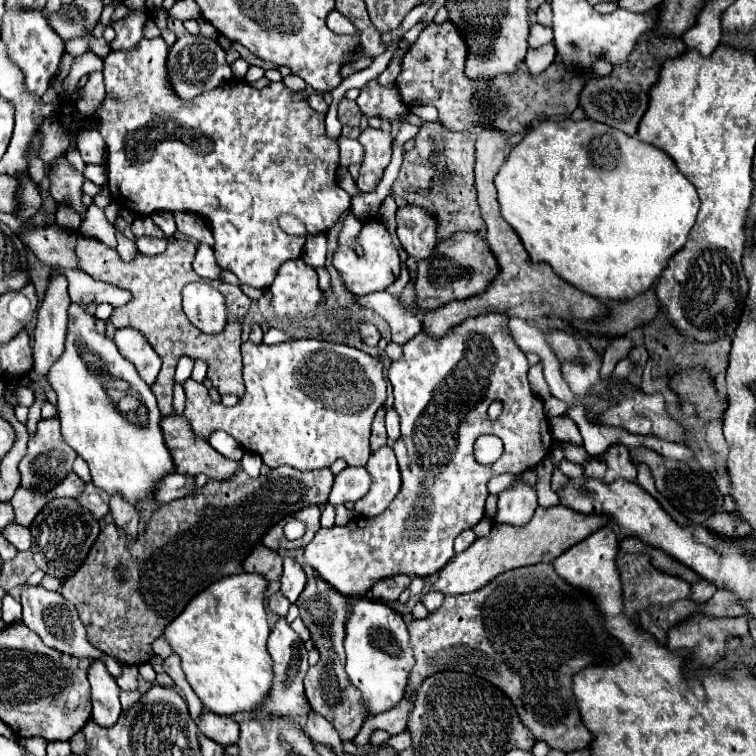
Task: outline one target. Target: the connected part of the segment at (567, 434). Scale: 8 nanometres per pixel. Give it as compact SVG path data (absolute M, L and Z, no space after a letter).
M556 416L556 418L550 418L548 422L550 422L550 432L554 440L572 442L576 446L582 446L582 436L578 432L578 426L568 416Z

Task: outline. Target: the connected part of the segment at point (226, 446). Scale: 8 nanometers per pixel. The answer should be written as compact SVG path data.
M222 430L212 432L212 436L208 438L208 442L210 442L222 456L226 456L226 458L230 458L230 460L240 462L242 456L244 456L244 448L242 448L230 434L226 434L226 432L222 432Z

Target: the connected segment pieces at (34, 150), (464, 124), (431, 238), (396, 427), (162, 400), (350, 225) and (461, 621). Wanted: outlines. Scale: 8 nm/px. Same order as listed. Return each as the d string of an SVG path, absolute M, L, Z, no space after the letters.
M38 132L32 136L32 142L28 146L28 156L26 156L26 162L28 162L28 174L30 178L40 184L46 176L46 166L44 162L40 160L40 148L42 148L42 140L44 140L44 134Z
M452 22L444 24L430 24L428 28L422 30L418 40L410 46L410 56L404 56L402 60L402 70L396 78L396 86L400 92L400 98L406 106L416 106L416 104L430 104L438 108L438 120L450 130L472 130L480 124L490 124L502 132L524 132L536 118L540 116L554 116L554 114L572 114L578 108L580 102L580 92L584 88L584 80L580 74L566 70L558 60L542 74L532 76L526 68L526 64L520 64L520 70L512 76L498 76L494 82L478 82L470 80L462 74L466 60L466 44Z
M408 204L398 208L396 222L398 222L398 230L396 230L398 238L404 250L408 252L408 256L412 256L416 262L428 258L438 240L436 236L438 222L430 218L430 214L424 208L408 206Z
M394 408L386 412L386 430L388 430L388 438L392 440L400 438L400 424L398 424L398 414Z
M78 234L78 242L76 242L74 252L78 258L78 268L88 272L96 280L110 282L110 284L124 288L132 294L132 300L126 306L114 308L110 322L114 324L114 328L130 326L130 328L140 330L146 336L146 340L150 342L150 346L156 350L156 354L164 360L164 366L162 366L162 370L160 370L160 374L152 386L152 392L158 398L158 408L160 408L162 416L168 416L174 410L172 408L174 368L176 368L176 362L180 356L202 358L208 364L210 380L212 380L214 388L222 396L226 396L226 394L234 394L238 398L244 396L242 354L240 354L242 338L240 336L242 336L242 320L250 308L250 298L238 286L230 286L230 284L224 284L220 280L208 280L210 286L214 286L216 290L220 290L226 296L228 324L226 324L224 332L220 332L216 336L200 332L186 318L186 314L182 310L182 296L180 296L184 284L188 284L192 280L204 280L192 268L192 260L196 254L196 246L192 242L174 240L168 244L168 248L162 254L148 256L148 254L138 252L138 256L132 262L124 262L116 248L106 246L98 238L88 238L88 236Z
M348 212L346 218L344 218L344 224L342 224L338 242L340 242L340 245L351 246L359 256L362 256L363 248L354 241L354 238L358 236L358 232L360 232L360 228L362 228L362 222L352 212Z
M534 564L510 570L476 592L446 596L444 604L436 612L432 612L424 620L412 620L408 624L408 630L416 666L410 672L406 696L412 696L420 688L422 680L436 672L472 672L480 678L486 678L504 694L508 694L508 698L512 698L522 724L528 726L536 740L544 740L546 744L562 752L584 750L592 742L592 732L584 726L572 694L574 674L588 666L614 666L626 656L620 642L606 632L604 616L600 614L596 600L564 582L554 572L552 564Z

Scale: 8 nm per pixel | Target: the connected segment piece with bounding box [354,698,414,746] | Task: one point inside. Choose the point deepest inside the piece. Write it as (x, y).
(394, 722)

